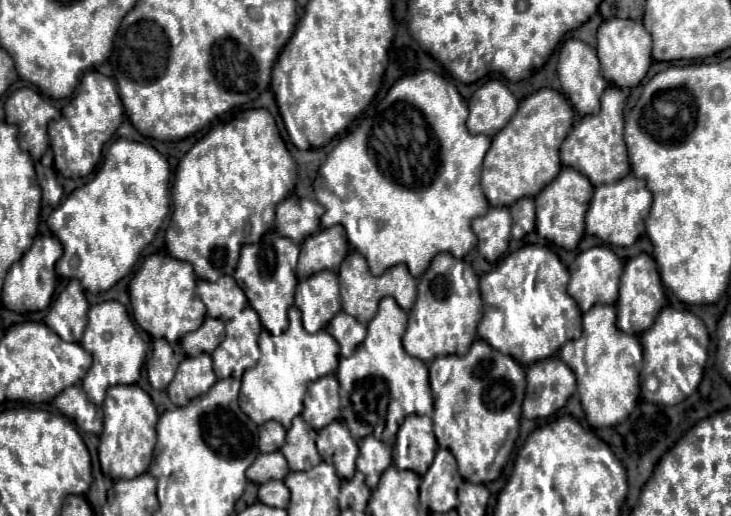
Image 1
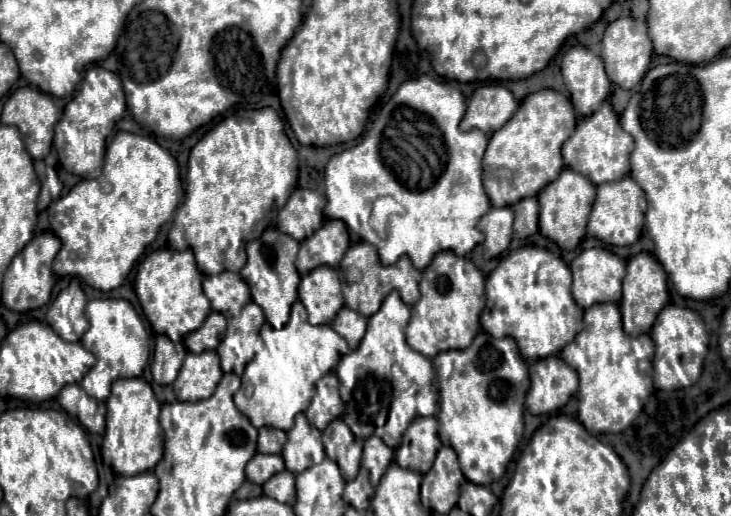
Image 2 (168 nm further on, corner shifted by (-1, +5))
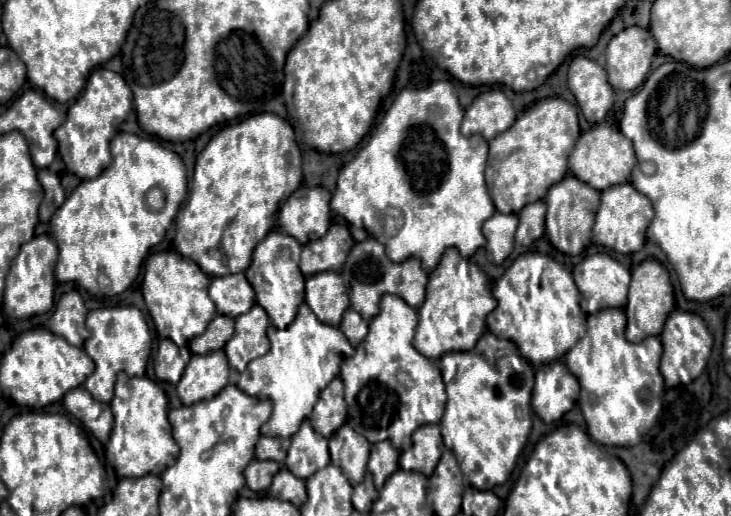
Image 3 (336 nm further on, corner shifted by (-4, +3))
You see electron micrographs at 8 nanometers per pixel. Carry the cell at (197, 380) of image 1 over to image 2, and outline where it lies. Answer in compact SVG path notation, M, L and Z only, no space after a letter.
M215 351L187 353L173 389L179 401L199 401L213 395L213 389L221 377L223 371Z

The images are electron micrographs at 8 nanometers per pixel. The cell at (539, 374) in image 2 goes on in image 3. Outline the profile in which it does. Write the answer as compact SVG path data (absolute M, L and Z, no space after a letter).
M562 361L548 363L536 371L532 409L544 423L558 421L574 407L578 393L580 385L568 367Z

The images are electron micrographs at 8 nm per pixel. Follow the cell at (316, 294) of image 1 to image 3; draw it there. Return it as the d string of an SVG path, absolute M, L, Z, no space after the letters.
M324 271L308 277L306 303L322 323L336 327L350 305L342 277L334 271Z

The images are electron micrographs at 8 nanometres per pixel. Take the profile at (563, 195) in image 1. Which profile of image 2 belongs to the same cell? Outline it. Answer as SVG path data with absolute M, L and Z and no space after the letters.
M565 167L561 171L561 175L551 181L539 195L539 231L549 237L551 241L555 241L561 249L575 249L581 239L585 237L585 227L587 227L587 219L589 219L589 209L593 205L593 197L595 197L595 185L581 173Z

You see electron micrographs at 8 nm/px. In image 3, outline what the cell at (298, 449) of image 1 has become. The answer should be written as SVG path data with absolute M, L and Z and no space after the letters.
M306 419L298 433L292 435L292 445L288 449L286 467L300 479L310 477L314 471L330 463L328 439L316 433Z

